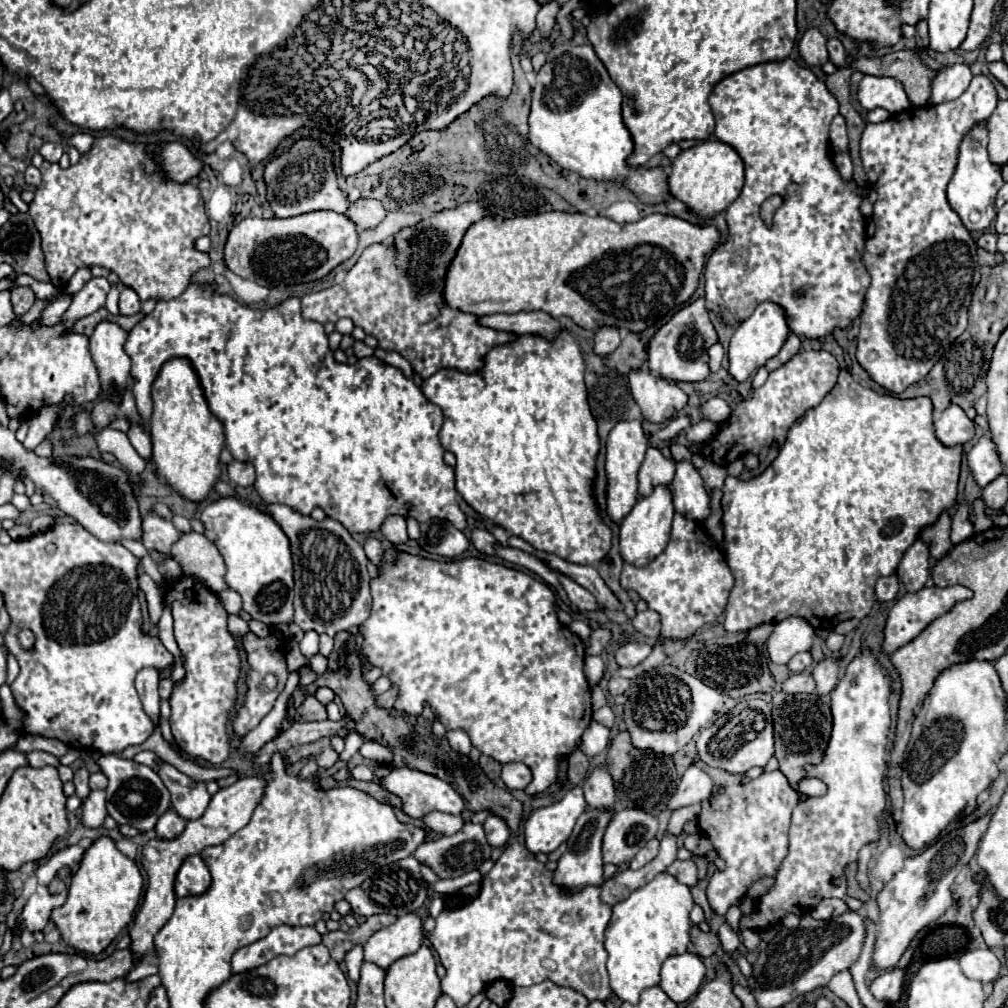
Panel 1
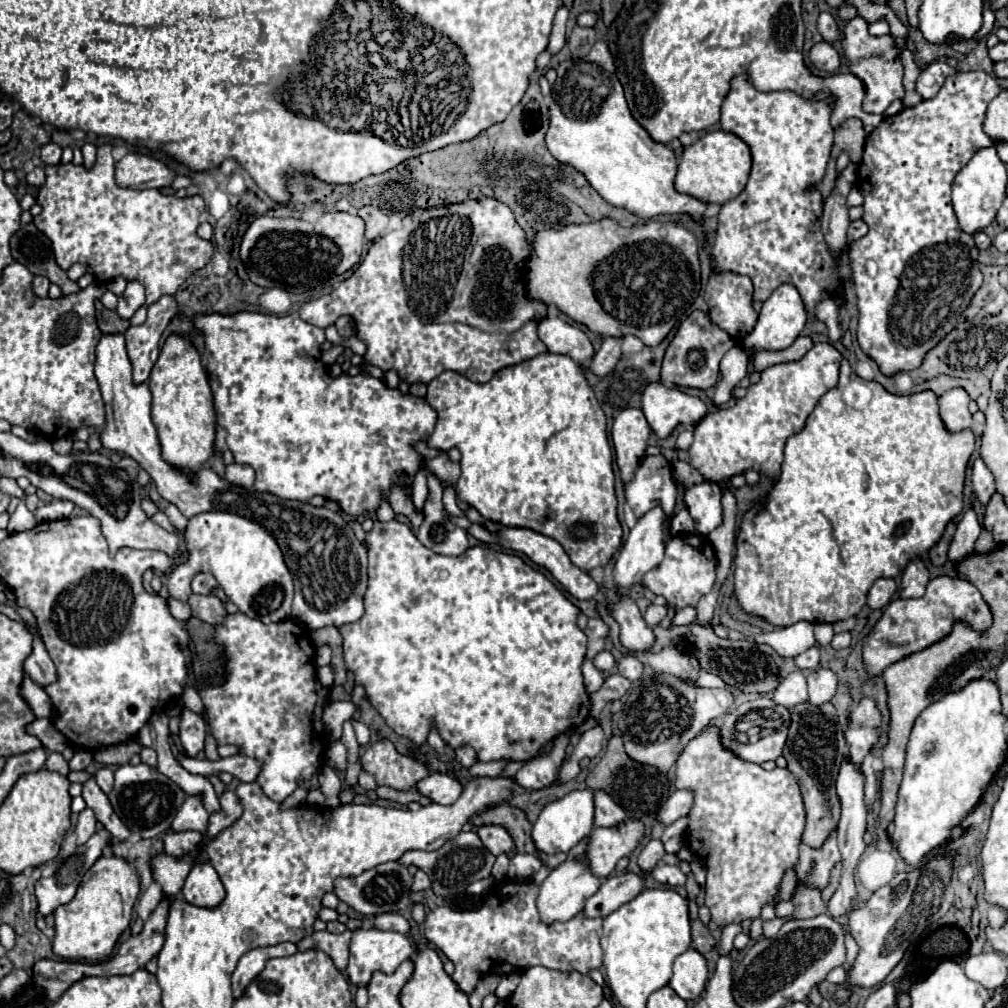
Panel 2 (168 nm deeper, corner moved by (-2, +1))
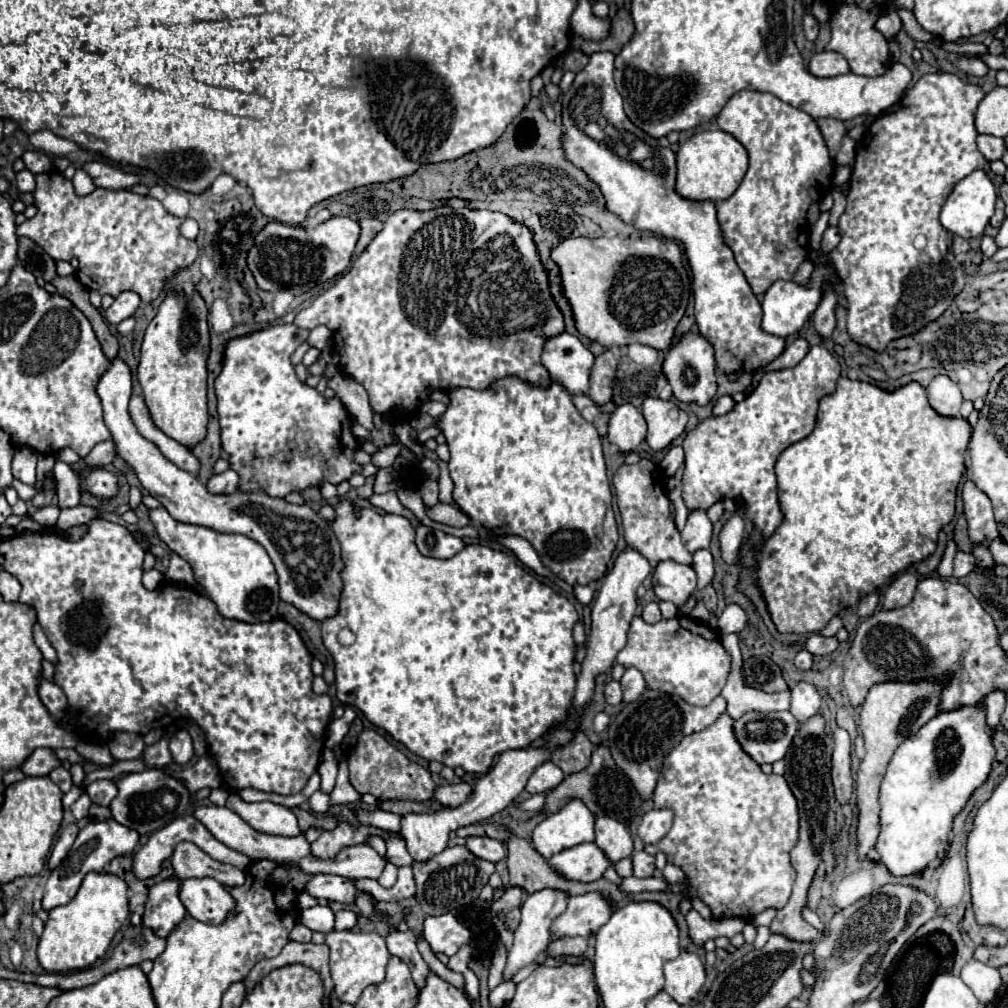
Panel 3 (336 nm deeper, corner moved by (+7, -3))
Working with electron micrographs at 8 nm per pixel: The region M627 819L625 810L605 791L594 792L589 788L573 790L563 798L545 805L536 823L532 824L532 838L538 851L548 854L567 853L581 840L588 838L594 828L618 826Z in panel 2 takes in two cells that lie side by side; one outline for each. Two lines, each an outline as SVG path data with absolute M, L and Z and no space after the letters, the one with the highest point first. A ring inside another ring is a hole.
M573 790L563 798L545 805L543 811L532 824L532 838L538 851L548 854L567 853L581 840L590 836L594 830L594 795L593 790Z
M595 791L594 795L594 825L596 827L614 827L626 821L627 815L617 802L605 791Z

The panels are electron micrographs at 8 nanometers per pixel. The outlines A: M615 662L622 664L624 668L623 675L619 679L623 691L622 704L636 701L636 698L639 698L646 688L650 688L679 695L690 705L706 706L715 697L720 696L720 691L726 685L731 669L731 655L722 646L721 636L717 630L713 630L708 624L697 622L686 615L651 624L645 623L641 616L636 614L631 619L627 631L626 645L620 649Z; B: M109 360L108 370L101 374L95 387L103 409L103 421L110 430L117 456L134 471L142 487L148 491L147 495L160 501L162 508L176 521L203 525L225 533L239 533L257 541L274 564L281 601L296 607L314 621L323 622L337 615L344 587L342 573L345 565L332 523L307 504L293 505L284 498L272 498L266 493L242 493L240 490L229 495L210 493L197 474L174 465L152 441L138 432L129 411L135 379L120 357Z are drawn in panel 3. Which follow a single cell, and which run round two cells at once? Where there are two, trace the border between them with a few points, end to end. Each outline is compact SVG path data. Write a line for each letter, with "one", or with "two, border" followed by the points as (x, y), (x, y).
A: two, border (624, 669), (627, 666), (633, 666), (641, 674), (647, 687)
B: one

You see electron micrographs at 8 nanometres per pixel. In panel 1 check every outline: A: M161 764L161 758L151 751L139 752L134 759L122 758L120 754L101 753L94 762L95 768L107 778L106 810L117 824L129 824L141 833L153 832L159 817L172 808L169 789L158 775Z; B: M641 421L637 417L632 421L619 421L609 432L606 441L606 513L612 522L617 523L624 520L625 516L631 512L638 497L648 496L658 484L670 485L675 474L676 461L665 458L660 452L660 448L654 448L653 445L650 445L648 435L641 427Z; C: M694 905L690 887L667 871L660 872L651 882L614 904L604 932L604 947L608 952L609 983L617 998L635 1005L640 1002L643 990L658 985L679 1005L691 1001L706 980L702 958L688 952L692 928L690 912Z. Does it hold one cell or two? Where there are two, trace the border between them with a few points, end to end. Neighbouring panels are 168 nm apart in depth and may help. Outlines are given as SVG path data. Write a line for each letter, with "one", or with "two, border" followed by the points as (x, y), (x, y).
A: two, border (134, 758), (137, 762), (148, 765), (157, 773)
B: two, border (649, 444), (637, 470), (637, 491), (639, 496)
C: two, border (687, 951), (671, 955), (660, 966), (658, 984)

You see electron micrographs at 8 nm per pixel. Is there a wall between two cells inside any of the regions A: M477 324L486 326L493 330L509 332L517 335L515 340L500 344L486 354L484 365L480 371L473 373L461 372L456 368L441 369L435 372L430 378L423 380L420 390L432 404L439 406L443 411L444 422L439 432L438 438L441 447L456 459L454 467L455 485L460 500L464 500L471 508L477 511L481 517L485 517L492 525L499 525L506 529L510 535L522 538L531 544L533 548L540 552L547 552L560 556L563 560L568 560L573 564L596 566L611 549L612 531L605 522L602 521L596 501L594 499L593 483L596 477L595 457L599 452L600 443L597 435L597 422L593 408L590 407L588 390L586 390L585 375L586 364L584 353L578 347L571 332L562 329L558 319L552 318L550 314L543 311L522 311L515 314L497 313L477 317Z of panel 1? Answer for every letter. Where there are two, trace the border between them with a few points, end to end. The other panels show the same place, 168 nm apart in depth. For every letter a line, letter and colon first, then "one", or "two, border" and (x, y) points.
A: two, border (561, 328), (550, 338), (535, 333), (517, 335)

